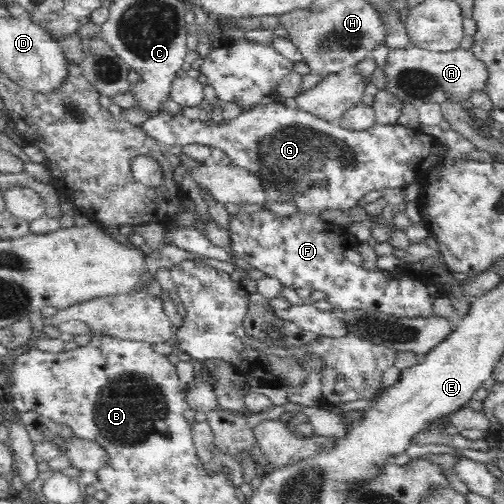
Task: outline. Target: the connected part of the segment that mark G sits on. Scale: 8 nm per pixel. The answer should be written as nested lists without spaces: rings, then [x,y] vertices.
[[[266,101],[244,110],[240,115],[221,122],[204,123],[199,119],[188,119],[183,114],[160,111],[141,124],[146,134],[169,148],[180,144],[190,147],[218,147],[231,158],[231,163],[250,171],[260,180],[268,202],[292,202],[297,212],[319,216],[326,210],[350,210],[356,208],[364,194],[386,188],[406,188],[410,184],[424,185],[428,174],[440,166],[450,154],[450,146],[435,136],[422,133],[401,124],[375,123],[366,130],[347,129],[330,122],[293,104],[287,105]]]

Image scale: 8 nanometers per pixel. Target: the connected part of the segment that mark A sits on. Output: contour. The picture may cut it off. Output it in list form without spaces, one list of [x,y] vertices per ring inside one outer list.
[[[416,46],[389,48],[384,66],[385,91],[399,98],[403,104],[420,106],[425,102],[468,100],[470,91],[484,89],[487,70],[474,58],[471,50],[458,47],[448,52],[430,52]]]

